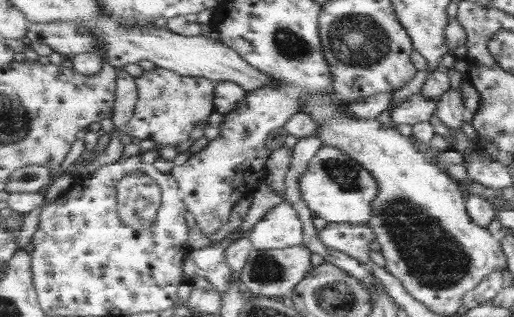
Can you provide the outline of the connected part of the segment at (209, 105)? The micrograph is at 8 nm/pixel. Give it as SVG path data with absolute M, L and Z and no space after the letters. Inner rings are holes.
M166 68L143 72L136 78L139 101L132 120L124 127L123 132L141 140L149 138L162 145L176 145L181 148L188 144L192 130L198 122L208 120L212 112L216 112L215 90L218 80L204 77L182 76Z

